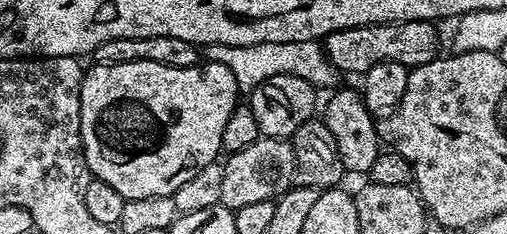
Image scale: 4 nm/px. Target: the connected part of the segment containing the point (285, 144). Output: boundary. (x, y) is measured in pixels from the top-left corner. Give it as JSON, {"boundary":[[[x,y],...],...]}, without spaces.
{"boundary":[[[260,136],[250,147],[231,154],[223,162],[222,195],[220,204],[233,211],[250,203],[273,200],[277,195],[293,188],[296,180],[296,160],[291,140],[282,137]]]}

